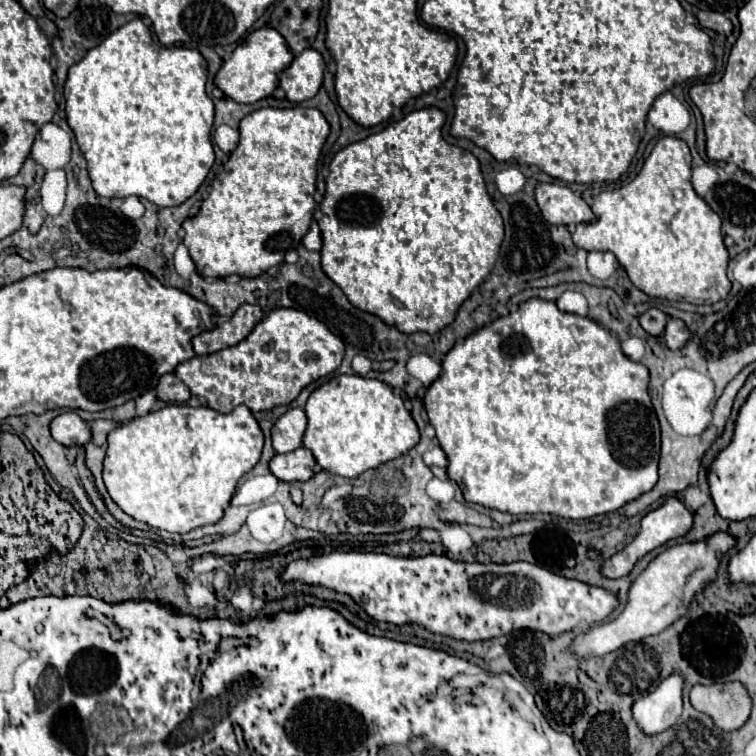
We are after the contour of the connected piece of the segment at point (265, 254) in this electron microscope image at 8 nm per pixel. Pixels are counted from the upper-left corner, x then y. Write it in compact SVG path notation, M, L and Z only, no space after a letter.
M266 107L246 115L240 121L240 143L232 151L224 171L214 179L210 195L204 199L200 213L184 221L184 245L196 263L198 273L204 277L230 277L234 273L242 277L258 277L260 273L278 267L284 261L286 251L298 249L302 237L308 233L312 213L316 207L316 163L330 125L318 109L290 107L276 109Z

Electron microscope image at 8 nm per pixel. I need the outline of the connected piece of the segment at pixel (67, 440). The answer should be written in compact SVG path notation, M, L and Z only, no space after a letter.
M66 411L66 413L60 413L52 425L50 425L50 431L52 431L52 437L62 443L62 445L86 445L90 439L92 439L92 433L90 433L90 425L80 419L76 413L72 411Z

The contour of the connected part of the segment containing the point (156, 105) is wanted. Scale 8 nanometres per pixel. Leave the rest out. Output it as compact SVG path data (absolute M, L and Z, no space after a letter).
M136 17L130 23L126 23L124 27L120 27L118 31L114 31L112 35L108 35L98 47L90 49L86 53L86 57L72 65L68 71L68 79L64 85L64 97L66 97L66 119L68 125L72 127L76 141L80 145L80 151L88 163L88 173L92 179L92 187L96 189L96 193L100 193L102 197L142 197L148 199L160 207L174 207L184 203L190 195L194 195L198 191L198 187L204 183L210 167L214 165L214 147L212 147L212 125L214 125L214 103L212 99L206 95L206 79L208 79L208 71L206 71L206 59L196 51L196 49L188 49L188 47L164 47L160 43L156 43L152 39L150 29Z

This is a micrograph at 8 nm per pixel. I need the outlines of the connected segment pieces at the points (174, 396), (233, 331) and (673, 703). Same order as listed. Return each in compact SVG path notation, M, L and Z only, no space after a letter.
M174 373L164 375L160 379L160 385L156 387L156 393L158 393L160 399L170 401L170 403L186 403L192 397L190 389Z
M242 305L230 317L230 321L192 339L196 355L210 355L224 347L238 345L242 339L246 339L250 335L250 331L262 321L262 317L264 317L264 313L262 313L260 305Z
M678 673L664 679L656 691L632 705L632 719L638 729L652 737L676 725L682 713L682 677Z

